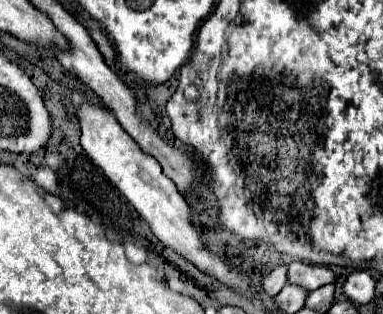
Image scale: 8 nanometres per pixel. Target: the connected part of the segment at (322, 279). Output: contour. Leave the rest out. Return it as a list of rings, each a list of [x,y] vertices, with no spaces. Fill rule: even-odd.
[[[292,261],[288,263],[288,283],[298,285],[306,291],[314,291],[322,285],[334,283],[334,273],[324,267],[324,265],[312,265],[312,263],[302,263],[302,261]]]

